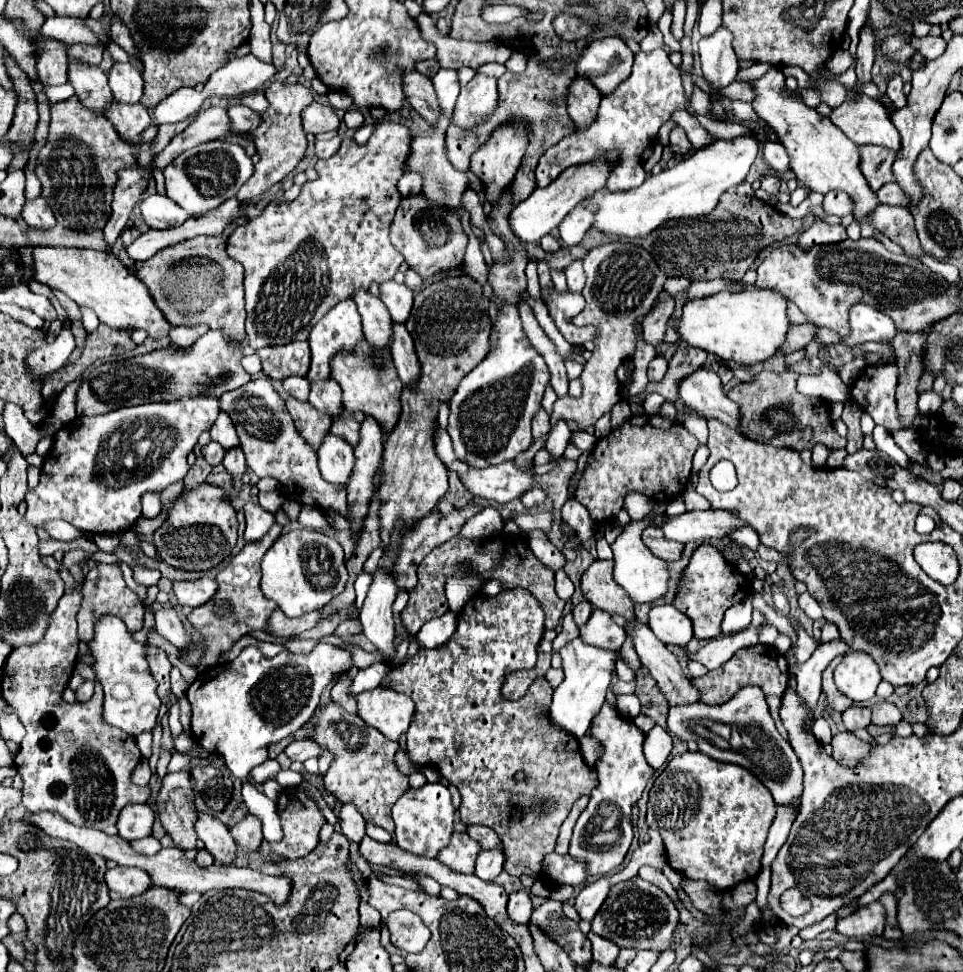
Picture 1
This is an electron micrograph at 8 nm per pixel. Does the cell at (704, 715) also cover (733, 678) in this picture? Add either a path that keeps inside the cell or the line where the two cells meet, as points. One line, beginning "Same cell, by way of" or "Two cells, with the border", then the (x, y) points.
Two cells, with the border (698, 702), (710, 706), (722, 705), (731, 700), (746, 686), (757, 686), (762, 689), (770, 714), (774, 719), (778, 732), (782, 736)

